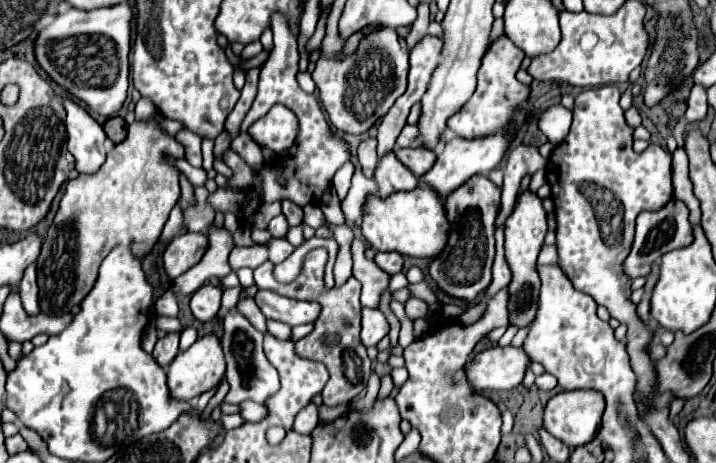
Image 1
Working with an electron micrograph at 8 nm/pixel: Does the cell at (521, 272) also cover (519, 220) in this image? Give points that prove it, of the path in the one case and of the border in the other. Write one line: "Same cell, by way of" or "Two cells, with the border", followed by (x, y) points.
Same cell, by way of (513, 245)

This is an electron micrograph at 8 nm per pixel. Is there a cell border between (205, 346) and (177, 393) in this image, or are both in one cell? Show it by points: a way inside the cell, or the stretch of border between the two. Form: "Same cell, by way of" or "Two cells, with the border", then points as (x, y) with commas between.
Same cell, by way of (188, 377), (180, 391)

